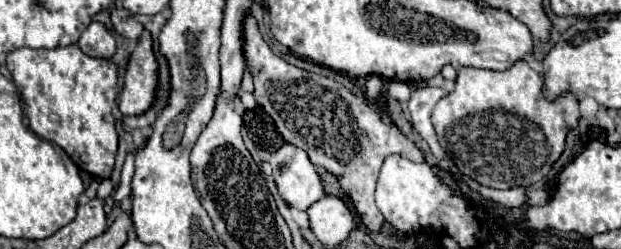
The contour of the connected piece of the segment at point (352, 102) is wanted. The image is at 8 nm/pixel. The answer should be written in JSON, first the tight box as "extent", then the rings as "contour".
{"extent":[243,16,423,232],"contour":[[[247,16],[243,22],[243,38],[245,60],[255,80],[253,94],[257,104],[273,118],[279,134],[287,142],[303,148],[315,166],[321,166],[339,178],[341,188],[353,200],[363,224],[371,232],[379,232],[385,218],[375,206],[375,186],[383,160],[391,154],[399,154],[407,160],[423,162],[421,150],[403,136],[395,124],[385,124],[367,100],[355,96],[343,84],[291,66],[273,54],[269,44],[261,38],[253,16]]]}

